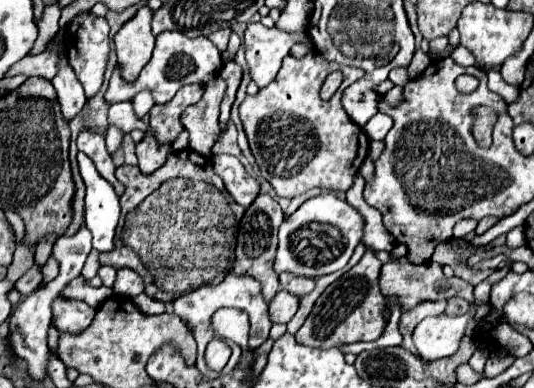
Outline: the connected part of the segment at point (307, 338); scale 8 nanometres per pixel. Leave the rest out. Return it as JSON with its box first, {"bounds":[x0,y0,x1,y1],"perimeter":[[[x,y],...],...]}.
{"bounds":[296,253,386,347],"perimeter":[[[366,253],[348,273],[344,273],[338,281],[326,287],[326,291],[318,297],[312,313],[306,317],[304,325],[296,333],[296,341],[308,347],[342,347],[354,341],[374,341],[382,335],[386,321],[382,321],[382,309],[386,301],[378,287],[382,263],[374,253]]]}

